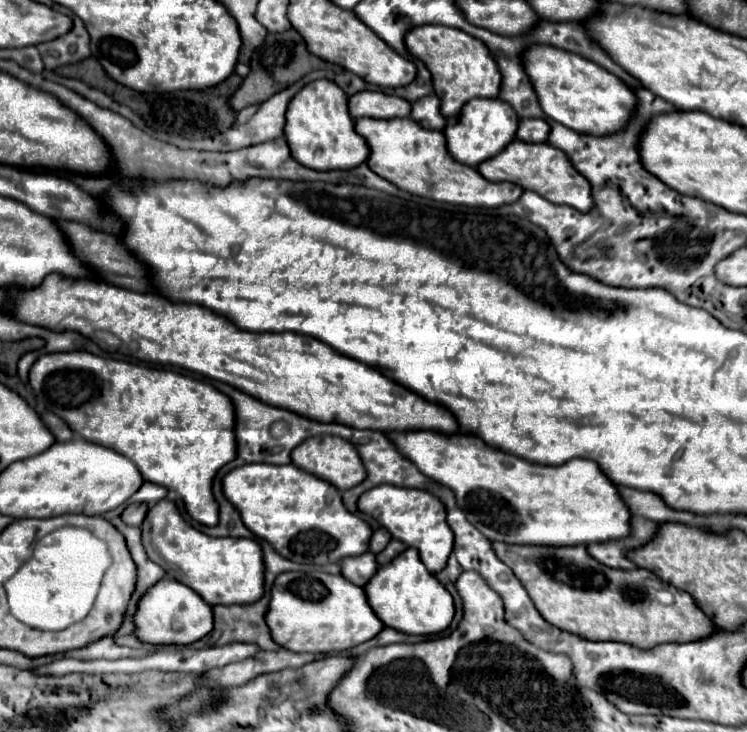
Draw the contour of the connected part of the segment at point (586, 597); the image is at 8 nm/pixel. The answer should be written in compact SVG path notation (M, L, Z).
M491 542L497 558L507 564L519 578L527 594L531 596L539 614L553 626L567 630L571 634L585 636L587 640L621 640L637 648L653 648L663 642L691 642L709 636L715 630L713 622L699 610L687 592L681 592L665 582L661 582L653 572L633 568L633 570L613 570L597 562L585 544L577 546L529 546L529 544L503 544Z

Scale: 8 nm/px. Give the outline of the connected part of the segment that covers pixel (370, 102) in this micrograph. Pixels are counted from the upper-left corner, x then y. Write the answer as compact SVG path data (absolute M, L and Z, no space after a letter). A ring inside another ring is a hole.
M357 92L349 96L351 118L405 118L411 112L411 104L399 96L383 92Z

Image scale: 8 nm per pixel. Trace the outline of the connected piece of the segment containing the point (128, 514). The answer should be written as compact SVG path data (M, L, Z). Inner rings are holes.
M129 504L123 514L121 514L121 520L129 526L141 526L145 514L149 510L149 504Z

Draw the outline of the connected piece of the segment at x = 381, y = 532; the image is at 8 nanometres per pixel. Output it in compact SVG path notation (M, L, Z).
M379 528L379 530L375 530L373 536L371 536L369 550L371 550L373 554L377 554L377 552L381 552L381 548L385 548L385 544L387 544L389 540L391 540L391 534L389 534L385 528Z

